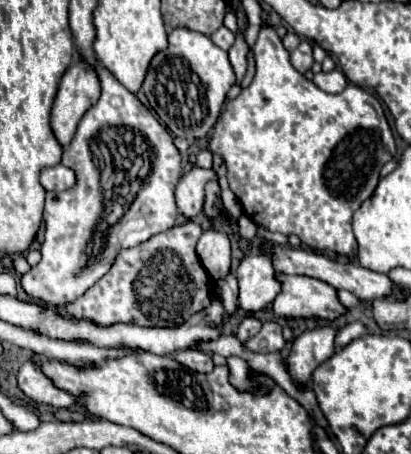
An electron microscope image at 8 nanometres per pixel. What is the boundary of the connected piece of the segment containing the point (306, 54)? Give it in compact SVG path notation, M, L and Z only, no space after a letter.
M302 39L302 43L290 53L290 61L292 61L292 65L296 67L296 70L302 74L311 69L314 58L312 47L310 47L310 43L306 39Z

